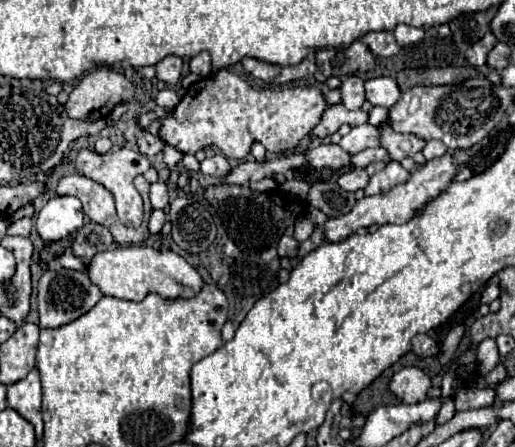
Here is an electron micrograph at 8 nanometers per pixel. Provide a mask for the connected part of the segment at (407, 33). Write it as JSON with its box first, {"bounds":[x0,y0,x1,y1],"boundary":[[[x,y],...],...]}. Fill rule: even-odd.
{"bounds":[394,24,424,46],"boundary":[[[398,24],[394,28],[394,38],[400,46],[410,46],[424,38],[424,30],[416,28],[416,26],[408,26],[408,24]]]}

